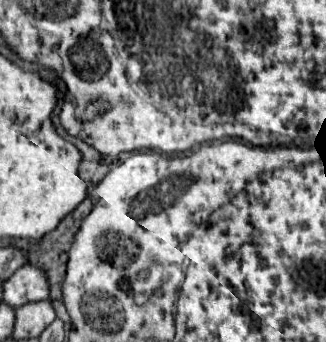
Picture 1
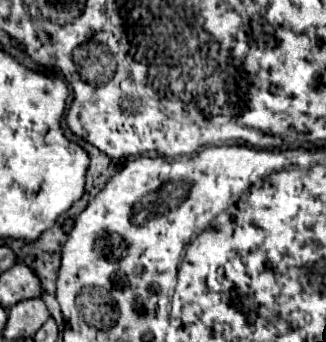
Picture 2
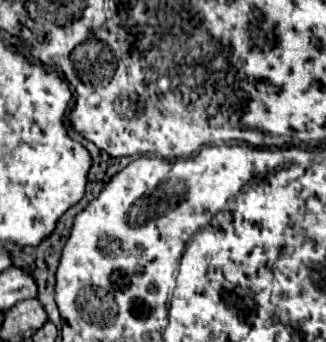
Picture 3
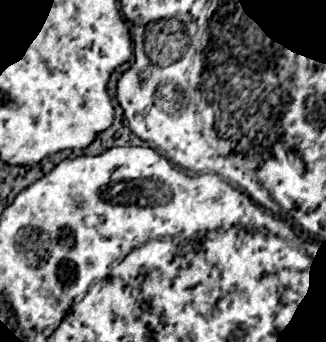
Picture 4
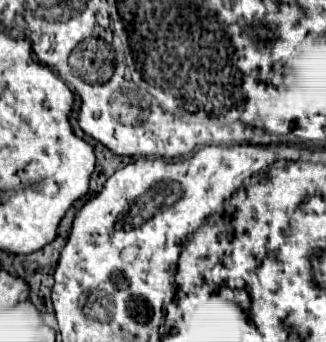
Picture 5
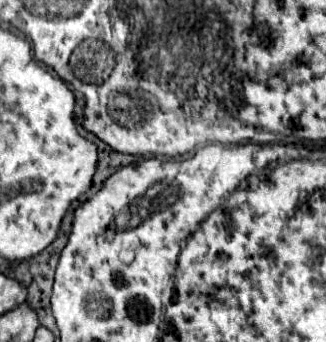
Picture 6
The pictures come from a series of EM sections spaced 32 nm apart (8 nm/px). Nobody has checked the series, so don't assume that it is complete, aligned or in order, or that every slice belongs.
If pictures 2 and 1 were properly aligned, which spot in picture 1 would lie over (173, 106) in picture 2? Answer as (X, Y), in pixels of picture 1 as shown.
(168, 103)

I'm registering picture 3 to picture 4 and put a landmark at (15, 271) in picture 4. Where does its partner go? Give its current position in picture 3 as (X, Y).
(95, 336)

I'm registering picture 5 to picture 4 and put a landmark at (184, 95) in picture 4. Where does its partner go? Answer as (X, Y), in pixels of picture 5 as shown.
(138, 96)

